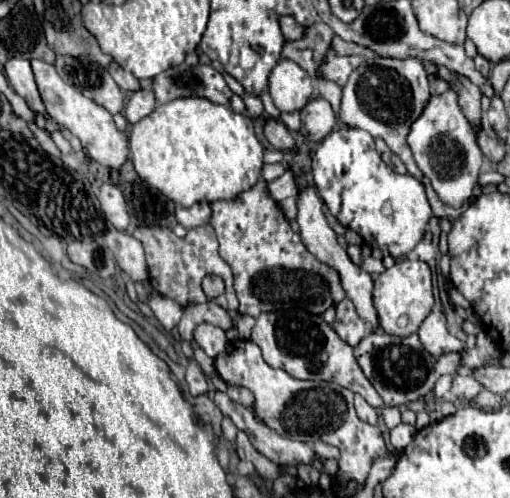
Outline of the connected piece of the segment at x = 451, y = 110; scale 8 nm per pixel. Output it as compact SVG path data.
M446 90L430 96L420 118L410 126L406 142L414 154L416 166L432 182L440 200L452 208L460 208L472 196L476 186L482 152L476 142L476 132L472 132L472 126L458 106L458 94L454 90Z

